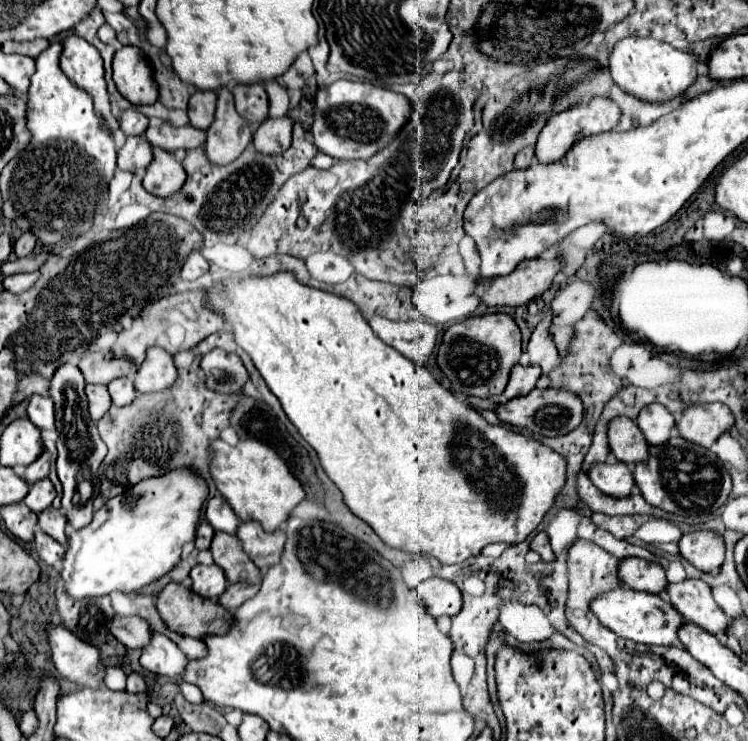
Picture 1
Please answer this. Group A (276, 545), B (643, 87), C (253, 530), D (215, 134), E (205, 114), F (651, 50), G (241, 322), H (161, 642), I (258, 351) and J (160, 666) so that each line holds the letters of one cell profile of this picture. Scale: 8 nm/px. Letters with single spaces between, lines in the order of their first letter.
A C
B F
D
E
G I
H J

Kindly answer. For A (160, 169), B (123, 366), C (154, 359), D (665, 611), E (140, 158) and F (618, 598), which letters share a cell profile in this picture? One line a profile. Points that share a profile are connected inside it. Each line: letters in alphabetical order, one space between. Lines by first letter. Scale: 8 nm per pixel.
A
B
C
D F
E

